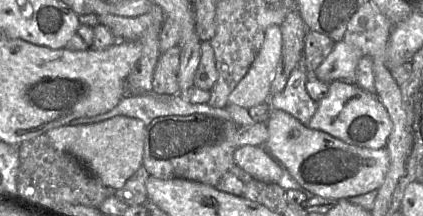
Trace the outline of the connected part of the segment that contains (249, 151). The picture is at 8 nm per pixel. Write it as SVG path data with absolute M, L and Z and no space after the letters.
M244 145L234 152L235 164L249 173L252 178L278 183L283 174L281 164L262 146Z

